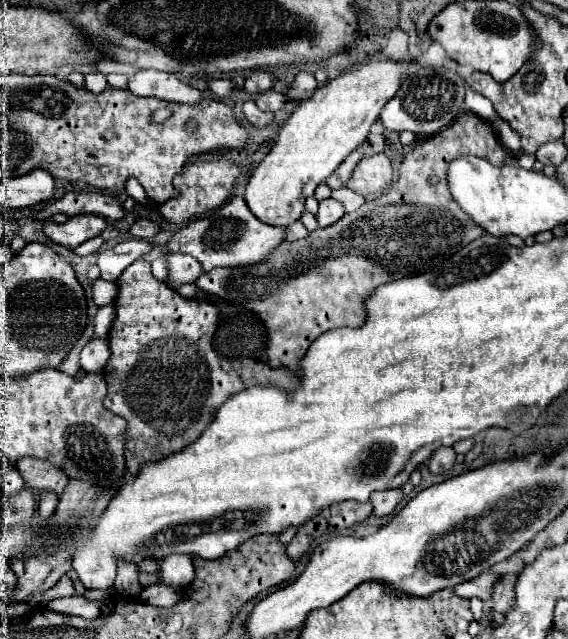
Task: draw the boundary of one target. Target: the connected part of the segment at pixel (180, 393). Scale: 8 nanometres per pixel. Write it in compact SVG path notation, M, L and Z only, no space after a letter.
M144 259L134 261L134 263L132 263L130 267L126 267L124 273L120 275L120 279L118 279L118 297L116 297L116 301L114 301L114 307L116 307L116 319L114 319L114 325L112 325L110 333L108 333L112 357L110 357L108 365L104 367L104 379L106 379L106 383L108 383L108 395L106 395L106 399L104 399L104 407L106 407L108 411L112 411L114 415L118 415L118 417L122 417L122 419L128 421L124 457L126 457L126 467L128 467L128 471L130 471L132 475L138 473L138 469L140 469L142 463L164 459L164 457L168 457L168 455L172 455L172 453L184 449L184 447L190 445L192 441L196 441L196 439L200 437L200 433L204 431L204 427L212 423L212 419L214 419L214 415L216 415L216 409L218 409L228 397L240 393L242 389L248 389L248 387L252 387L252 385L280 385L282 389L292 389L292 387L296 387L296 383L298 383L298 377L296 377L290 369L286 369L286 367L272 369L272 367L268 367L268 365L264 365L264 363L258 363L258 361L254 361L254 359L250 359L250 357L228 359L228 357L218 355L218 353L214 351L214 347L212 347L212 335L214 335L216 323L218 323L218 309L216 309L214 305L210 305L210 303L202 303L202 301L194 301L194 299L184 299L182 295L178 295L174 289L170 289L166 283L158 281L158 279L152 275L150 263L144 261Z

